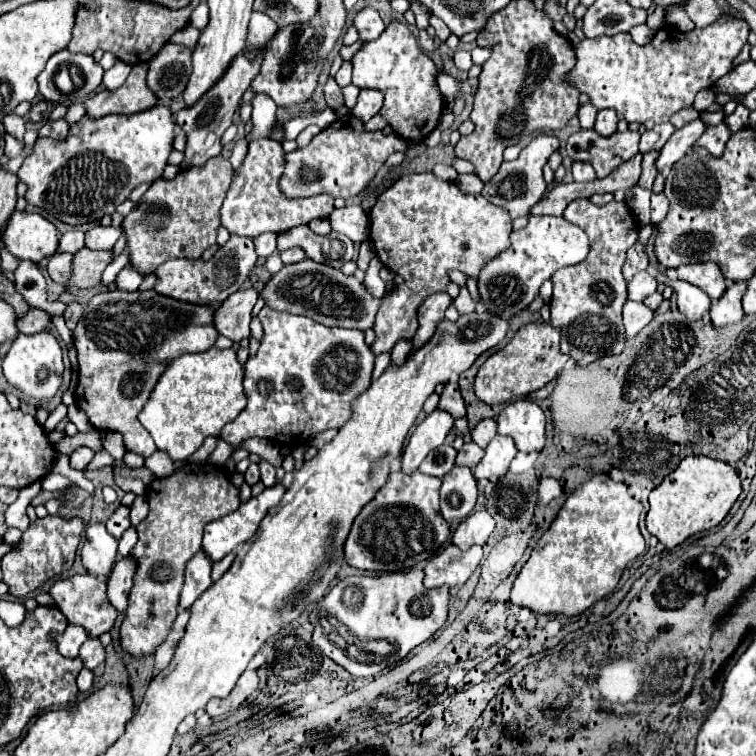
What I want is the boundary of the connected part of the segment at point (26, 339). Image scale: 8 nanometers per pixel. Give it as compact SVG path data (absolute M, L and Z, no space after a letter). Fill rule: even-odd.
M49 331L35 333L35 335L17 335L9 353L3 359L3 373L7 381L21 393L35 397L35 399L43 399L43 401L51 399L59 391L61 375L63 375L59 341Z

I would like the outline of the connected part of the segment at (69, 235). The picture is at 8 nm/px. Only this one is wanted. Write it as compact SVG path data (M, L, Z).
M73 229L73 231L67 231L67 233L63 233L61 237L59 237L59 249L57 249L57 253L77 253L81 247L85 247L85 235L83 235L83 231L79 231L79 229Z

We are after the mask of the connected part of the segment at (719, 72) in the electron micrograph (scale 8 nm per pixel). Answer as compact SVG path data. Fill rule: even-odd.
M721 17L717 23L703 29L695 27L689 33L681 33L673 27L659 29L645 47L635 45L629 33L583 39L575 47L577 63L571 69L571 73L567 73L567 83L579 89L579 93L585 93L597 109L605 107L615 109L619 119L627 119L629 123L633 121L645 123L647 119L653 119L655 123L665 123L673 113L691 107L695 95L701 89L711 87L717 79L721 79L725 73L731 71L731 63L739 55L741 47L747 43L747 35L749 35L749 25L743 19Z

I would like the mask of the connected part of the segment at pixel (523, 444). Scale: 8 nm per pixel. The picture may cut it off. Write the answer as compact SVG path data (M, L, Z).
M517 399L509 403L495 421L497 433L509 435L519 451L533 453L545 447L545 413L537 403Z

